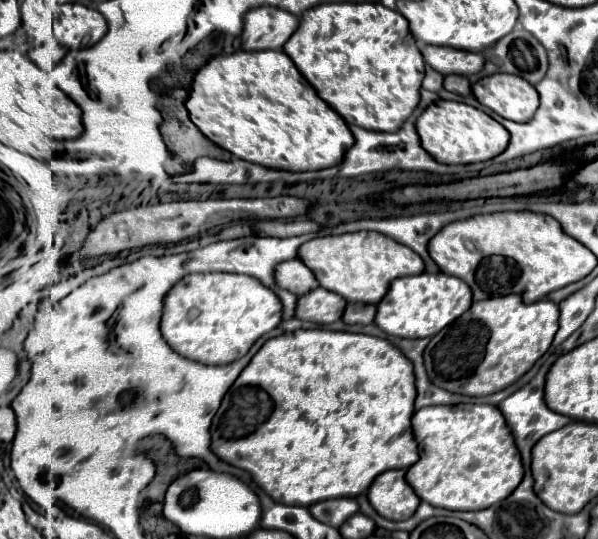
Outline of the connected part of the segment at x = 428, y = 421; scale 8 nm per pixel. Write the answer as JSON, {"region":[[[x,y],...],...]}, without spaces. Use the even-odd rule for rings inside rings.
{"region":[[[425,406],[413,414],[413,434],[419,444],[419,460],[405,478],[415,494],[431,506],[483,510],[507,498],[523,480],[521,454],[497,406]]]}

